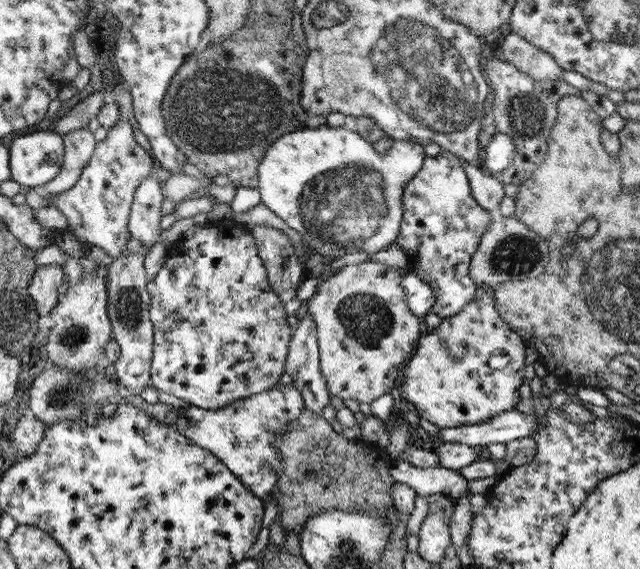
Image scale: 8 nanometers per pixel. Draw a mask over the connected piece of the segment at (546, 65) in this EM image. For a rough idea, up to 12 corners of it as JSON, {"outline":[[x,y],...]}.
{"outline":[[510,33],[499,57],[536,81],[558,81],[562,68],[548,52]]}

